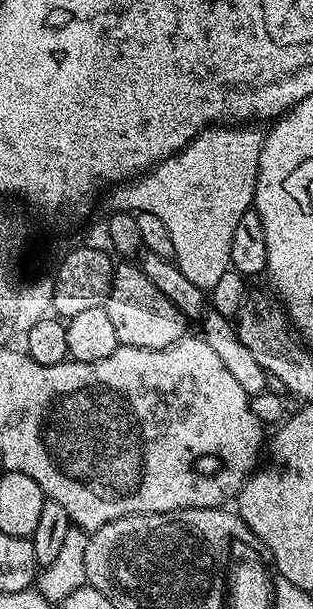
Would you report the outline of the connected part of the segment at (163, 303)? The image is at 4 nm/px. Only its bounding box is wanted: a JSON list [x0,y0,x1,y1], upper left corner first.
[105,262,189,350]

